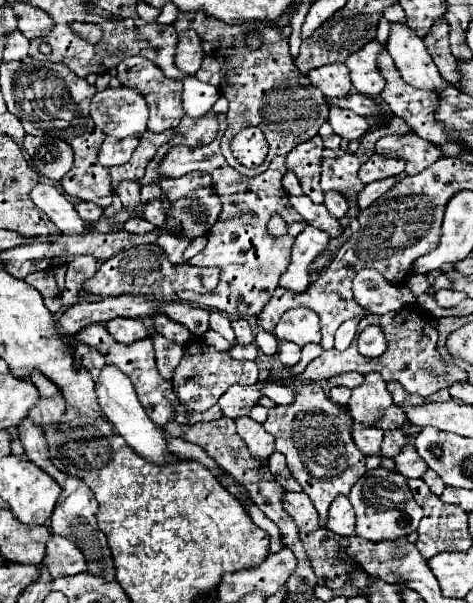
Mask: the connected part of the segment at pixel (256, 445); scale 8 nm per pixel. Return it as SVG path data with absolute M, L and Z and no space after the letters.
M239 417L235 419L235 423L237 423L237 433L243 437L253 457L267 459L275 451L275 439L271 437L271 433L263 429L261 423L253 421L251 417Z

